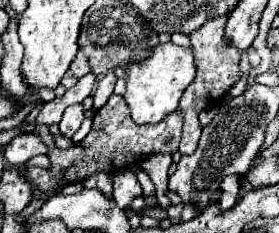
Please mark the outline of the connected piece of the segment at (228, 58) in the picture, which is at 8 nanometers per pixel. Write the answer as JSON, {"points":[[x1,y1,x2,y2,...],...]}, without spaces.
{"points":[[209,19,201,29,193,31,191,35,191,43,193,43,193,51,195,51,195,67,197,67,197,77,195,81,187,87,187,91,181,97,179,107,183,109,183,139,179,145,179,153,181,155,189,155,197,149,199,137,201,137,201,123,197,119,201,109,207,109,215,103,221,101,221,97,227,93,227,89,239,81,241,71,239,71,239,55,237,51,229,51,229,47,225,47,223,41,223,33,225,33,225,23,227,19]]}

